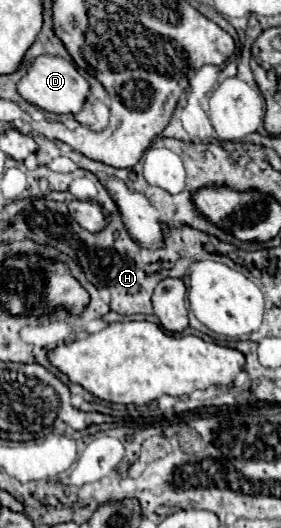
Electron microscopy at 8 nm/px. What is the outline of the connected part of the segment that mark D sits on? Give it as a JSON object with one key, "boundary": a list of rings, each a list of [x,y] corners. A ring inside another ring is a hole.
{"boundary":[[[38,56],[34,58],[26,76],[20,78],[18,94],[30,104],[48,112],[78,114],[88,96],[88,82],[78,74],[78,70],[68,60],[58,56]]]}

